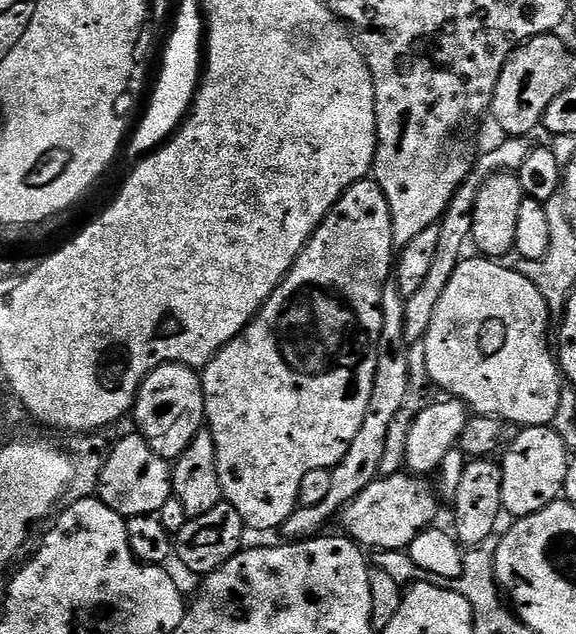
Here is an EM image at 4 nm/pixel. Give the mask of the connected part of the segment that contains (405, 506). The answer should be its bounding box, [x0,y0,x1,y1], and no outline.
[340,474,437,552]

